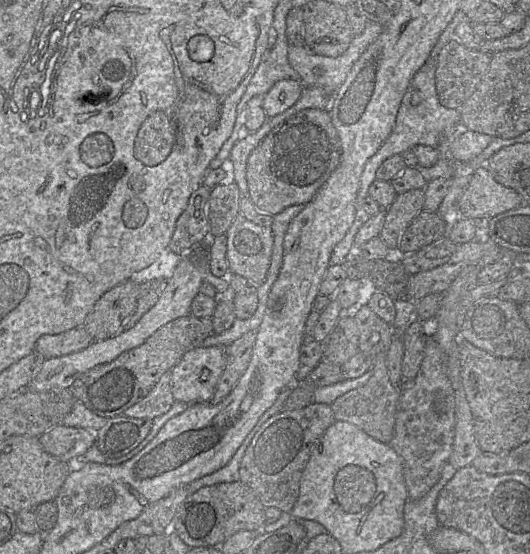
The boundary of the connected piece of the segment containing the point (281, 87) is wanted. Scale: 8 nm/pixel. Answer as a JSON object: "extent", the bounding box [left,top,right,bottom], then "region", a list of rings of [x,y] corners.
{"extent":[263,79,304,118],"region":[[[283,79],[276,82],[264,95],[263,107],[268,118],[283,113],[301,97],[304,85],[301,80]]]}

